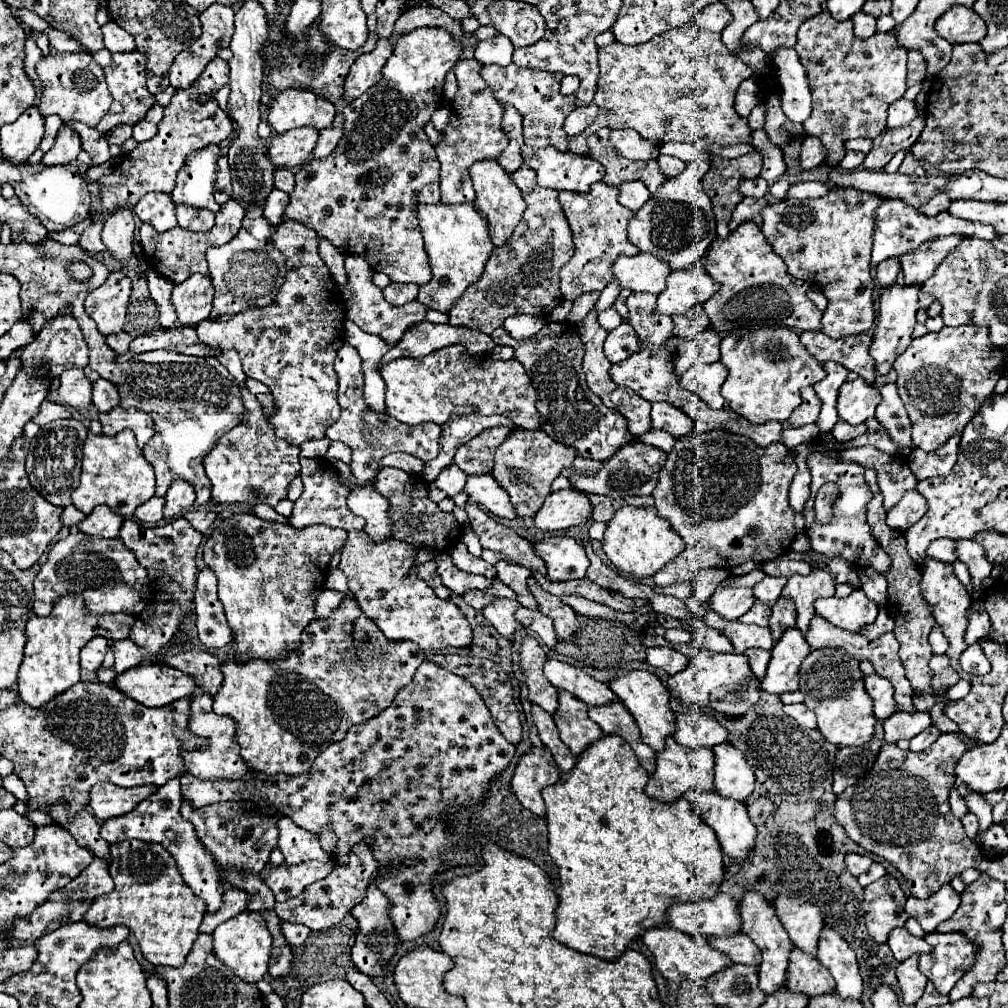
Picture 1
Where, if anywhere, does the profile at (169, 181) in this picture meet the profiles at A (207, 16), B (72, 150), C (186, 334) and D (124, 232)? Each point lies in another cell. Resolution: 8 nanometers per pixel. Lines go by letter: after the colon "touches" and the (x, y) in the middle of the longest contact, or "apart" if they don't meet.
A: touches (199, 76)
B: apart
C: apart
D: touches (121, 208)

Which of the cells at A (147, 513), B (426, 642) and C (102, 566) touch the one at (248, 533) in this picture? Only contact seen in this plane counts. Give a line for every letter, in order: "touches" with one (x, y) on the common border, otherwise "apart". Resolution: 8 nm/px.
A: apart
B: touches (344, 541)
C: apart

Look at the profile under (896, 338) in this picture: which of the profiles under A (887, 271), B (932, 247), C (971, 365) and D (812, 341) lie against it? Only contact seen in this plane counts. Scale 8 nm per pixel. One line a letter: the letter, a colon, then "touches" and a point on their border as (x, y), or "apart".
A: touches (889, 285)
B: touches (909, 284)
C: touches (902, 353)
D: touches (873, 358)

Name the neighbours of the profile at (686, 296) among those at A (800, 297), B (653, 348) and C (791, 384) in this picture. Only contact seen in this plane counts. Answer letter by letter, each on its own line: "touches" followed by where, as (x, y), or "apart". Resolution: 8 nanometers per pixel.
A: touches (714, 280)
B: touches (659, 310)
C: apart

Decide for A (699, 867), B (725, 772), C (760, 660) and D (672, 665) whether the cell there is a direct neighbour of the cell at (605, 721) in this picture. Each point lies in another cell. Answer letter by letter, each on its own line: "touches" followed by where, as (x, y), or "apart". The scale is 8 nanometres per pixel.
A: touches (631, 749)
B: apart
C: apart
D: apart

